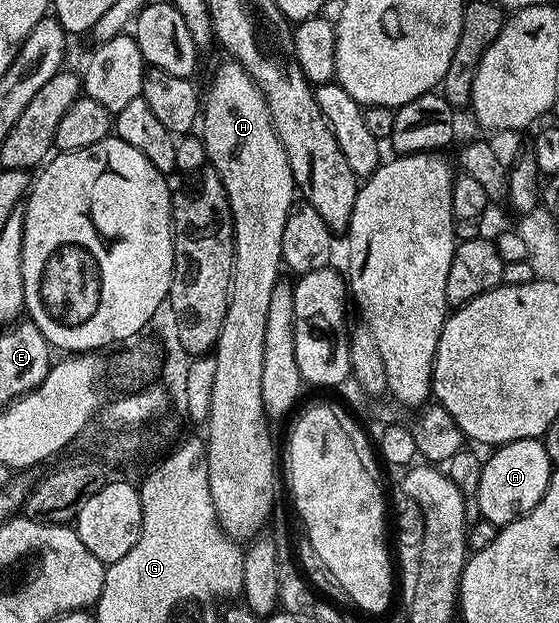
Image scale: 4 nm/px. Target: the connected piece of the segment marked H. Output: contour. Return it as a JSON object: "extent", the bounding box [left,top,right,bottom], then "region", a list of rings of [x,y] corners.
{"extent":[202,62,298,540],"region":[[[225,62],[202,102],[204,147],[211,169],[216,170],[224,182],[232,209],[232,232],[236,239],[236,256],[232,260],[232,289],[228,296],[226,316],[222,320],[222,332],[214,347],[217,367],[206,421],[206,445],[210,496],[214,500],[216,519],[229,538],[241,540],[240,538],[255,539],[255,534],[267,524],[268,517],[276,506],[278,446],[276,450],[272,443],[272,434],[268,431],[270,419],[264,412],[262,402],[262,352],[266,344],[266,316],[270,309],[270,292],[274,290],[274,284],[278,280],[276,272],[282,268],[283,228],[286,225],[287,210],[298,198],[298,187],[292,175],[290,160],[286,156],[286,148],[276,135],[262,92],[237,62]]]}

